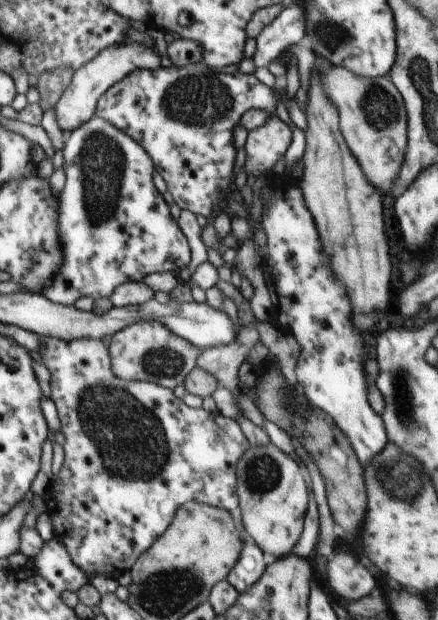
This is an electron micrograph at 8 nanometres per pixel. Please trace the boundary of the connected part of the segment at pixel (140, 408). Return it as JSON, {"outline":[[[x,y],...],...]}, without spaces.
{"outline":[[[43,336],[39,355],[43,363],[48,367],[47,374],[51,379],[51,399],[57,407],[57,413],[61,421],[61,432],[65,435],[65,460],[59,475],[53,476],[42,495],[42,499],[49,506],[47,513],[52,518],[54,535],[65,546],[71,557],[71,561],[86,573],[89,579],[96,575],[117,577],[119,574],[130,570],[144,551],[147,551],[171,525],[175,519],[175,513],[179,507],[187,502],[199,502],[225,509],[231,513],[231,517],[238,524],[239,531],[243,529],[242,513],[239,507],[239,495],[237,495],[237,463],[247,451],[250,443],[243,435],[239,423],[235,419],[223,419],[223,425],[217,425],[218,412],[209,412],[203,408],[192,408],[183,399],[177,397],[172,389],[144,381],[125,381],[117,377],[111,369],[108,347],[100,339],[73,339],[63,341],[54,337]]]}

